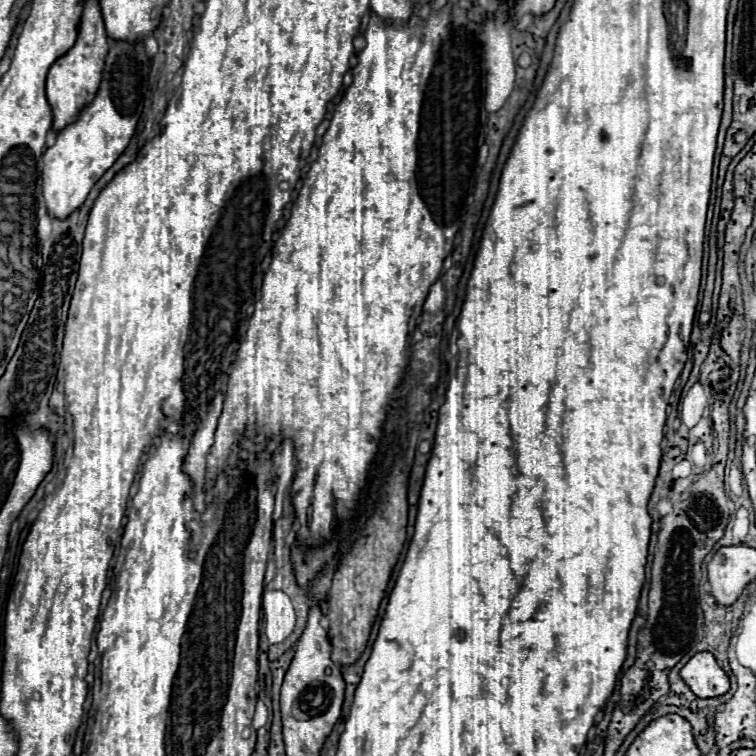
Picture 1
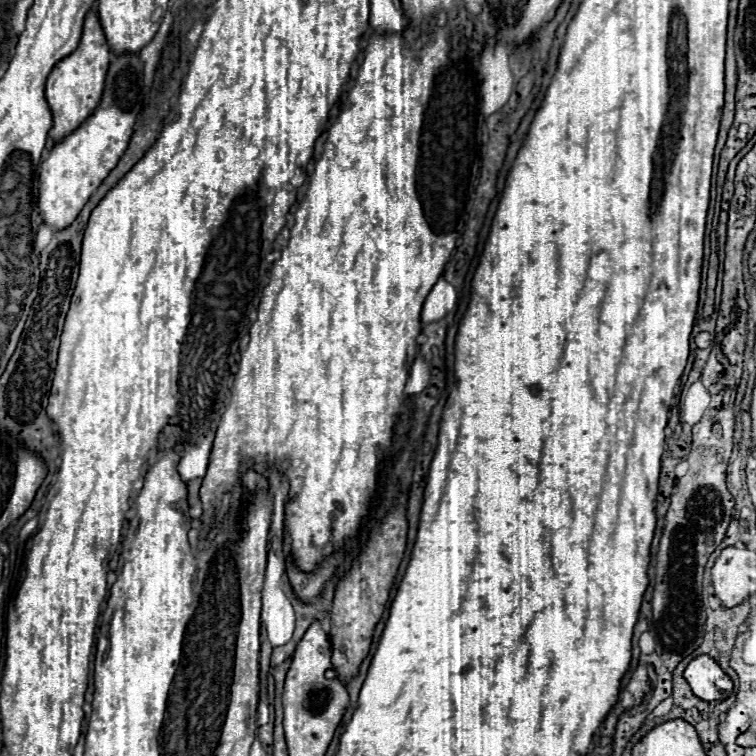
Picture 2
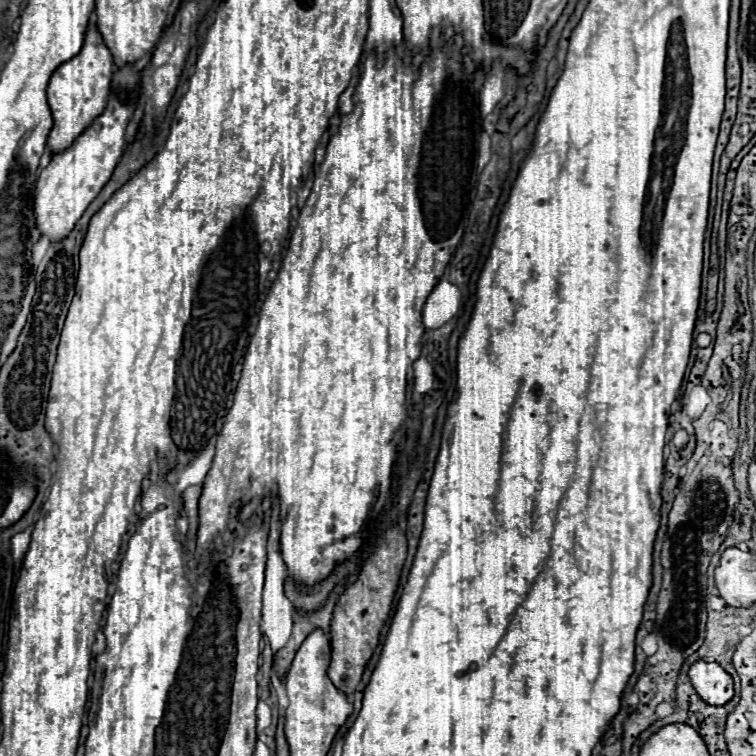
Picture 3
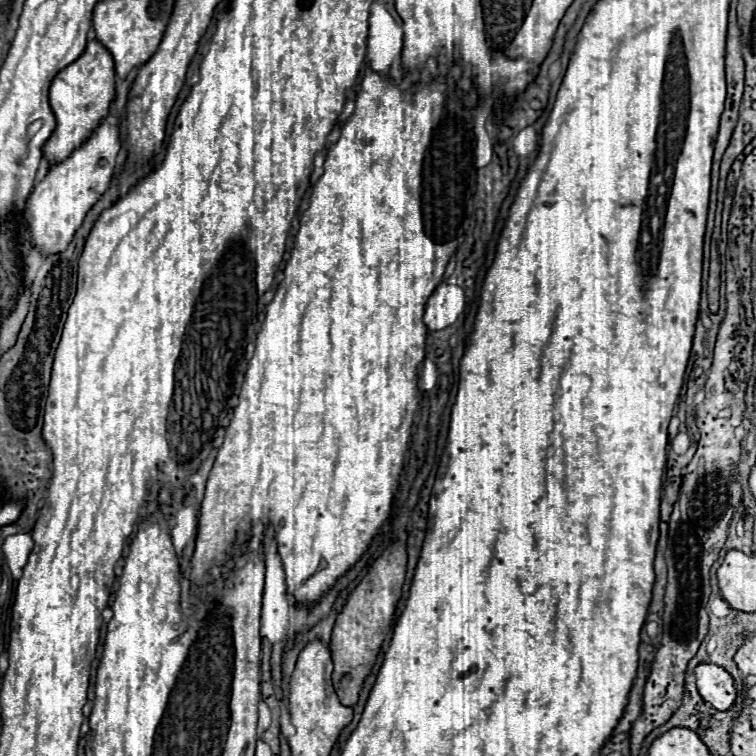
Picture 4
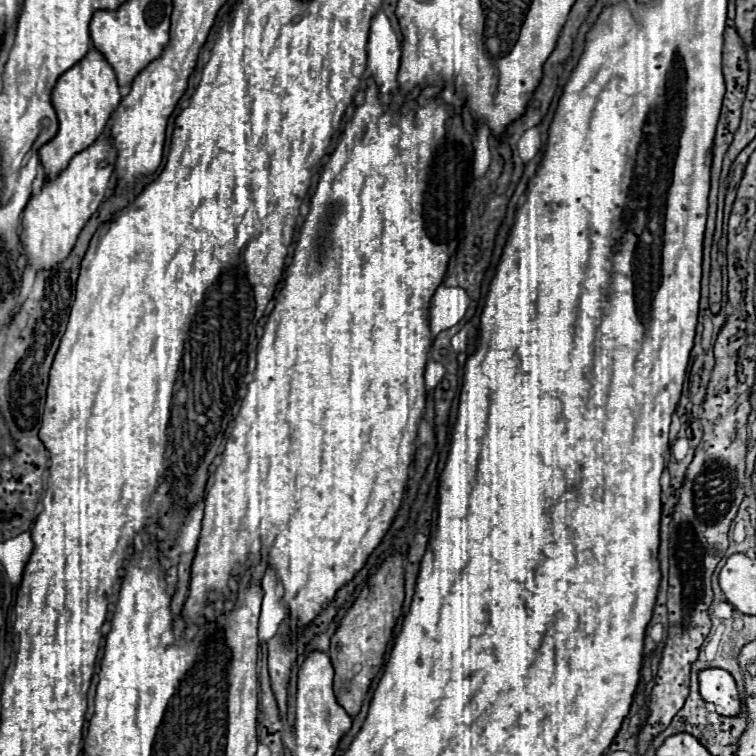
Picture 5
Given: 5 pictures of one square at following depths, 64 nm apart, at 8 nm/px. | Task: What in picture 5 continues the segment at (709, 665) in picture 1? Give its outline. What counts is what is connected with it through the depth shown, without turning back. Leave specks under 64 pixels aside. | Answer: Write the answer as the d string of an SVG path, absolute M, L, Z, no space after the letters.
M708 668L700 672L700 694L706 702L716 706L722 716L738 716L742 712L740 696L734 678L720 668Z

